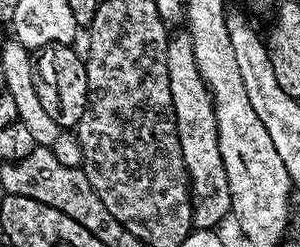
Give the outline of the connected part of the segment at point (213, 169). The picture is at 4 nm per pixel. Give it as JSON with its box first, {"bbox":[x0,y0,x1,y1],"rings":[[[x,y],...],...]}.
{"bbox":[166,34,231,230],"rings":[[[174,34],[167,40],[166,64],[169,88],[172,92],[173,115],[176,117],[177,136],[180,137],[181,155],[186,165],[191,198],[191,226],[215,230],[224,216],[230,213],[231,190],[220,154],[219,134],[211,93],[196,67],[195,54],[189,34]]]}

